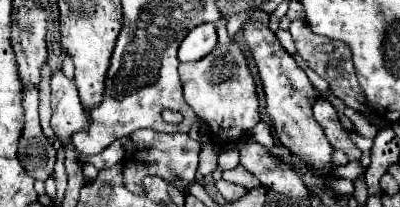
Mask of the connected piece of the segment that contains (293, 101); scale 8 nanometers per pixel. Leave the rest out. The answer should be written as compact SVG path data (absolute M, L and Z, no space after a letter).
M245 20L241 28L241 38L249 46L251 56L255 60L255 66L261 76L265 100L267 100L267 114L271 118L271 126L281 140L283 146L287 146L293 154L305 158L315 174L331 174L331 144L325 140L325 134L321 132L321 126L313 120L311 114L311 102L309 98L319 96L319 92L309 82L307 74L297 66L293 56L279 44L277 36L269 30L267 24L257 20Z

